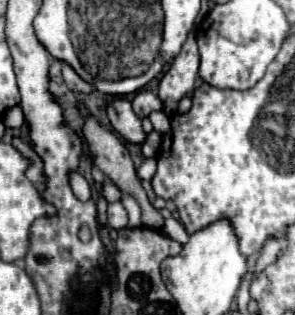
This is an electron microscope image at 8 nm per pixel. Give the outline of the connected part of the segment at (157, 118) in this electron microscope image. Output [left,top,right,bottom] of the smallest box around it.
[150,111,170,133]

